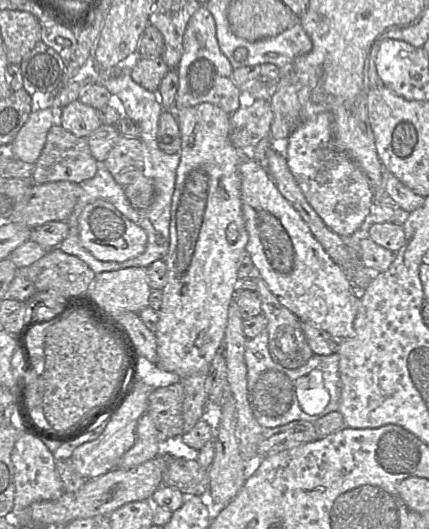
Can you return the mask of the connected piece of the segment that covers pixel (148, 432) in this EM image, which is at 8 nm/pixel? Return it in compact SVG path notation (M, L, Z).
M144 414L139 420L133 446L122 456L116 469L130 469L160 455L160 442L153 419Z

